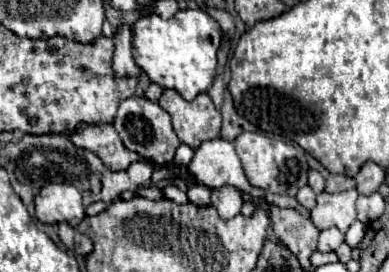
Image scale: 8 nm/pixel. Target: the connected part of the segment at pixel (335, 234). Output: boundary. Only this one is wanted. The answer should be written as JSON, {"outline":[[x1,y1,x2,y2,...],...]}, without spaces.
{"outline":[[332,227,320,232,318,239,318,250,323,253,335,252,345,241,345,235,337,228]]}

